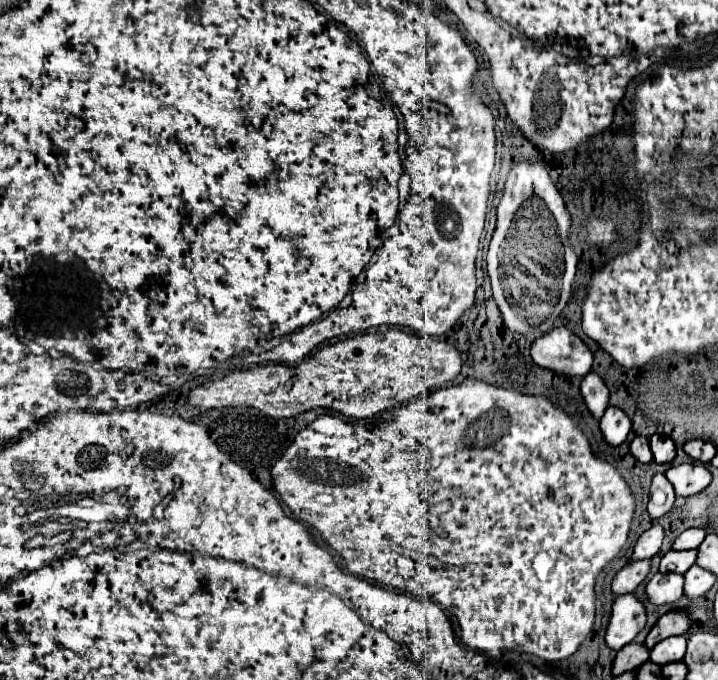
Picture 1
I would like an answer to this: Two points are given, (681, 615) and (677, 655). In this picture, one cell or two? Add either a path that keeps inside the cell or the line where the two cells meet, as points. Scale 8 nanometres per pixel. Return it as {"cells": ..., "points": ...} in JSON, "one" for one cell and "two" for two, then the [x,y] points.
{"cells":"two","points":[[650,650],[653,650],[657,643],[664,641],[665,639],[667,639],[667,637],[686,636]]}

